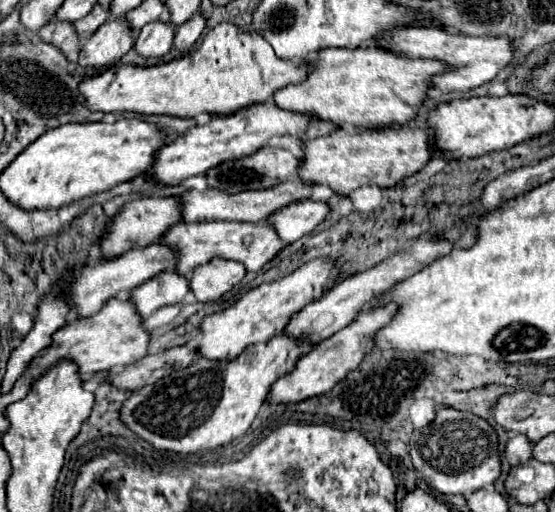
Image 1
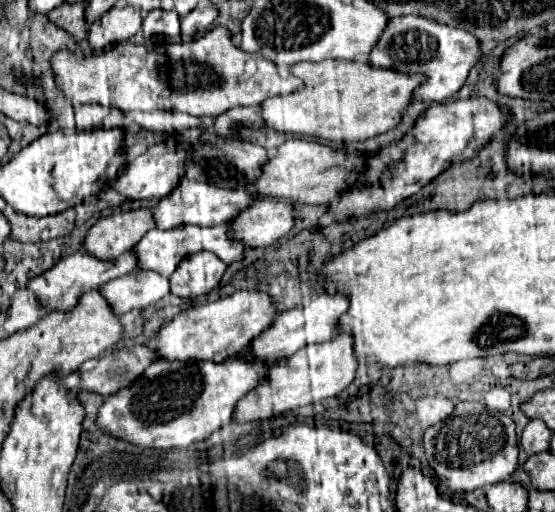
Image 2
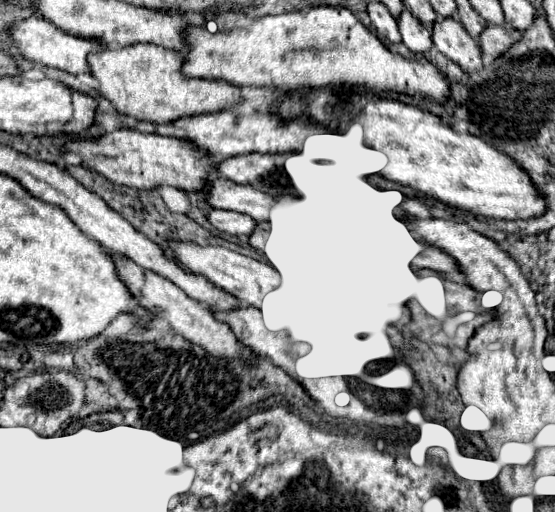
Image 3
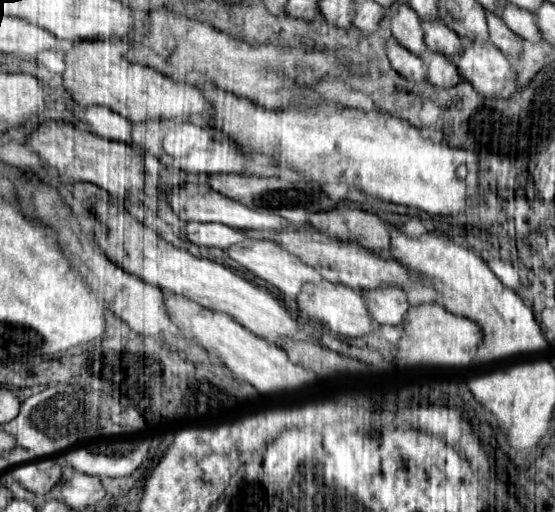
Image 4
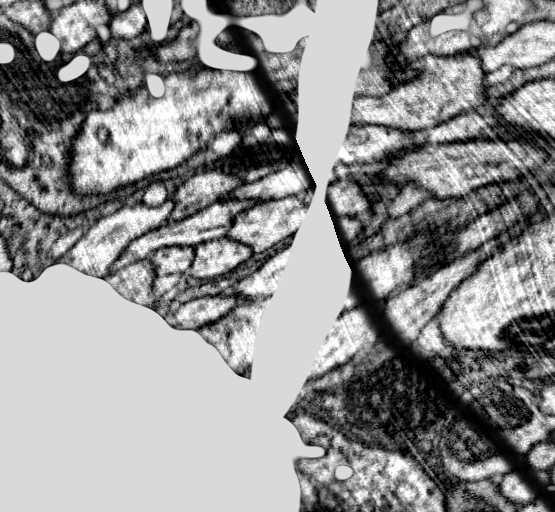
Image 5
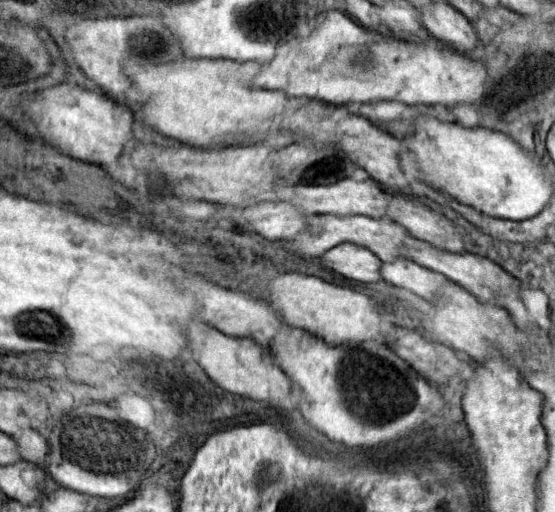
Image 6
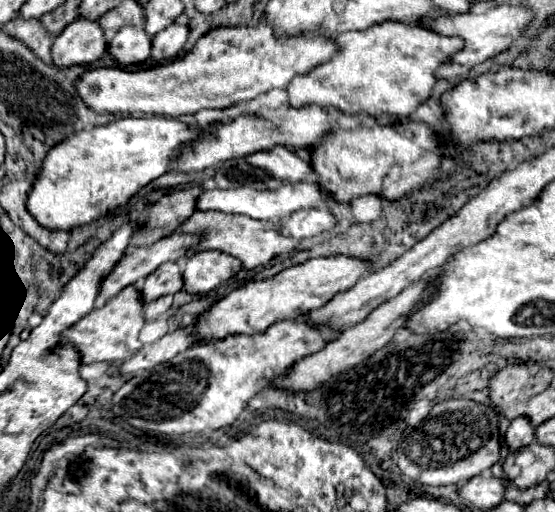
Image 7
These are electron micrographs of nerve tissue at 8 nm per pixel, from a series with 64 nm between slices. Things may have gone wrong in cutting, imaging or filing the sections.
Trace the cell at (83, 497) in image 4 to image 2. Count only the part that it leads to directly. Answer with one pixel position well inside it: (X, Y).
(509, 500)

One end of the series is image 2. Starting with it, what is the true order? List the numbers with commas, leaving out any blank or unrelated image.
2, 6, 1, 7, 3, 5, 4

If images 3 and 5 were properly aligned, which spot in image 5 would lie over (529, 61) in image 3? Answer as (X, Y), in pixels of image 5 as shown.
(5, 32)

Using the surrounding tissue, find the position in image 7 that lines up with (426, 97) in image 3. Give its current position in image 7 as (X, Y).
(121, 105)

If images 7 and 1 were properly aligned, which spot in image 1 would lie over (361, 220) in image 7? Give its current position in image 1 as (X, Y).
(368, 208)

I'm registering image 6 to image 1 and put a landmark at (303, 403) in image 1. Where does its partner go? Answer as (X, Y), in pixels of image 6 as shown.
(255, 400)

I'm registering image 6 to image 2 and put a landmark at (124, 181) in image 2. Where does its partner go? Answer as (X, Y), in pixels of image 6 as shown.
(428, 179)

